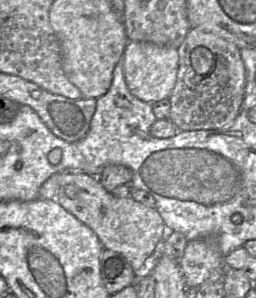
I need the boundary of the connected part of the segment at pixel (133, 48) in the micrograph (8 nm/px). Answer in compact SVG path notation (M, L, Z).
M129 40L122 58L126 85L132 95L147 103L155 103L170 97L177 79L178 49Z

